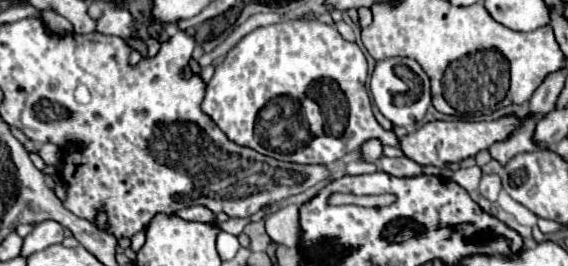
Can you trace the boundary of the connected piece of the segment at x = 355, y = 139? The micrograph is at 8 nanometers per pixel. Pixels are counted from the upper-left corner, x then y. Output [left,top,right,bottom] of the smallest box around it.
[202,20,398,164]

